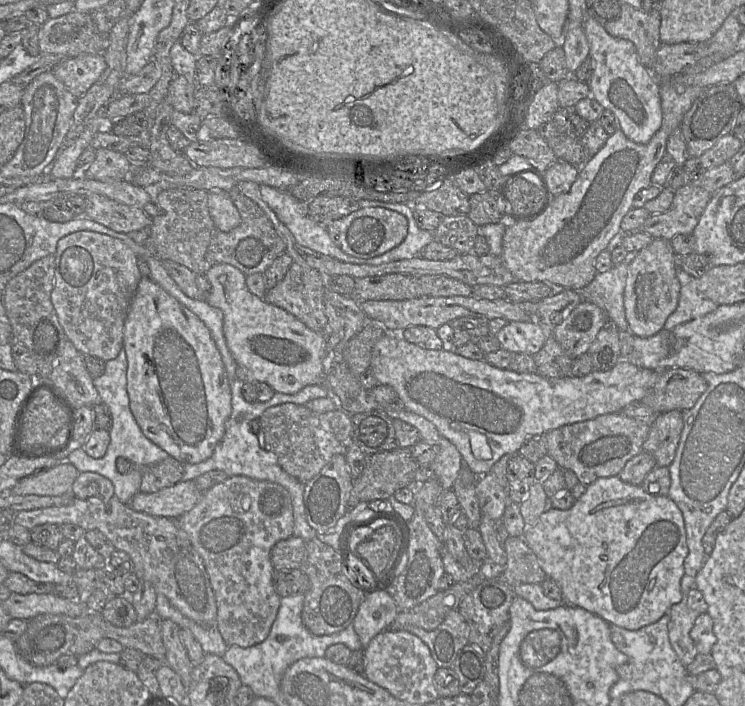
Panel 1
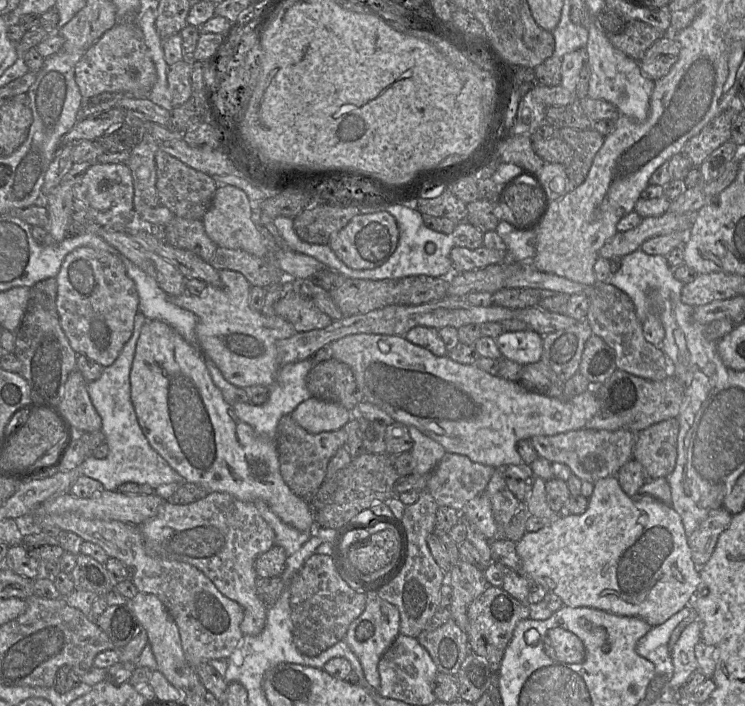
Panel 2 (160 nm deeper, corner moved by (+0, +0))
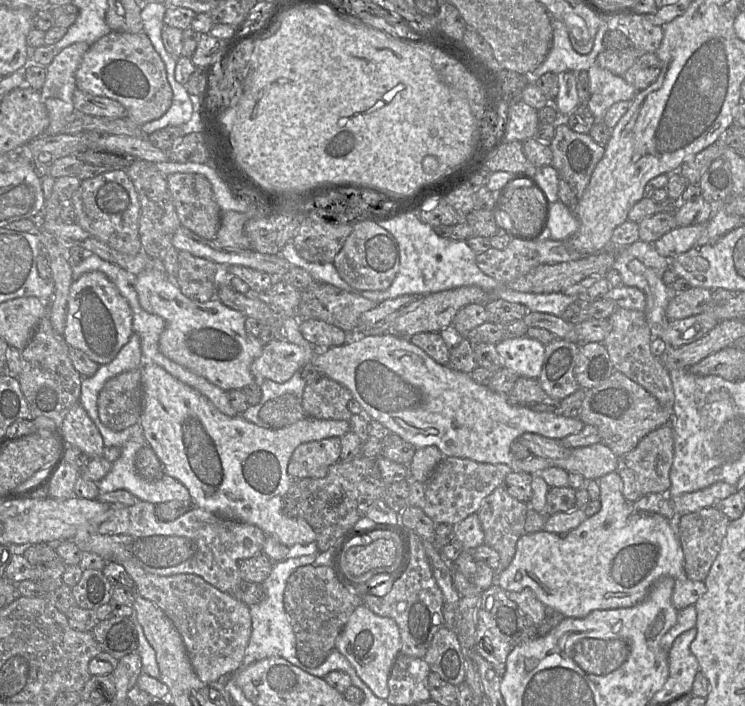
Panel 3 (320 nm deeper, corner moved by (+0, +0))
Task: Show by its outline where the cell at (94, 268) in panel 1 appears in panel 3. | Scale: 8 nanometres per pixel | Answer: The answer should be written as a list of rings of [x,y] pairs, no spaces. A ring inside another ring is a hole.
[[[100,271],[84,273],[73,281],[63,337],[70,347],[86,353],[99,365],[111,362],[133,334],[133,313],[128,300]]]

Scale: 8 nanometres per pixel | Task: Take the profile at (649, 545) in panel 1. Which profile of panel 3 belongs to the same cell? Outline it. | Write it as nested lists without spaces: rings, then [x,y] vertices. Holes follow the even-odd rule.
[[[618,471],[610,472],[598,480],[601,508],[577,528],[556,534],[545,530],[525,533],[516,544],[510,565],[496,575],[496,583],[505,591],[520,592],[530,588],[546,606],[566,618],[585,618],[594,610],[632,607],[643,601],[652,587],[663,577],[671,577],[675,584],[671,601],[677,611],[696,601],[706,592],[703,581],[690,580],[684,569],[684,553],[673,522],[659,514],[636,512],[622,493],[622,480]]]

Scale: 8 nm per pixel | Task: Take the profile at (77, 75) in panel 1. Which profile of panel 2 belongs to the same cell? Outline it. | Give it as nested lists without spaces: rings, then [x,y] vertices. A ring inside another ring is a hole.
[[[118,23],[78,61],[74,78],[83,102],[105,92],[123,92],[135,98],[148,98],[156,83],[157,72],[141,29],[135,23]]]

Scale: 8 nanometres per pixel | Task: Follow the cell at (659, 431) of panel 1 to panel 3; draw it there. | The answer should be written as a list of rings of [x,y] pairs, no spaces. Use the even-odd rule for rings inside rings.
[[[672,424],[661,426],[644,436],[637,446],[621,459],[621,465],[634,471],[642,495],[667,494],[670,488],[670,470],[674,458],[674,431]]]

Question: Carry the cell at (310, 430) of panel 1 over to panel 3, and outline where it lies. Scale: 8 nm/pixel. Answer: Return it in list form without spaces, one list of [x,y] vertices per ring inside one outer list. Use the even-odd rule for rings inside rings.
[[[338,436],[302,443],[293,451],[287,473],[292,479],[323,478],[327,475],[329,468],[339,461],[340,453],[341,437]]]

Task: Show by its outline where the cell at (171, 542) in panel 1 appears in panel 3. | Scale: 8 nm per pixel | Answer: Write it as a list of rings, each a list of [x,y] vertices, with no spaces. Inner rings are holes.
[[[130,562],[120,564],[133,579],[137,594],[153,602],[172,621],[201,681],[209,684],[240,669],[252,632],[250,608],[246,604],[195,574],[158,576]]]

